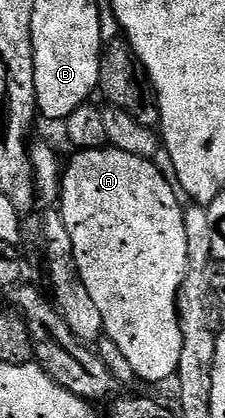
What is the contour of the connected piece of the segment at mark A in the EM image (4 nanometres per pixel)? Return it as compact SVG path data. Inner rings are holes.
M113 147L101 149L83 149L73 154L75 157L70 162L65 162L62 175L62 191L60 194L60 212L64 225L72 239L72 251L75 253L76 267L79 268L80 279L84 287L88 287L89 304L94 304L98 317L102 320L104 333L109 336L116 346L120 347L121 354L128 359L129 366L135 373L137 380L166 381L175 376L180 363L180 347L182 346L182 328L178 322L178 290L182 288L182 280L189 269L188 263L188 238L184 236L184 205L178 202L180 193L172 184L171 178L161 173L149 157L128 155L128 151L120 151Z

